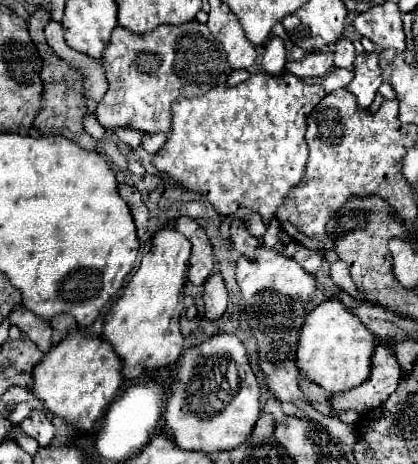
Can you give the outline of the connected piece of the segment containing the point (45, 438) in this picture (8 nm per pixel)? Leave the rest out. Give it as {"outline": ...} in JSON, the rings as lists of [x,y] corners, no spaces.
{"outline":[[[33,410],[31,418],[21,422],[21,428],[27,436],[33,436],[39,442],[39,446],[47,446],[49,440],[53,438],[53,430],[55,430],[51,420],[45,416],[45,412],[39,412],[39,410],[37,412]]]}

